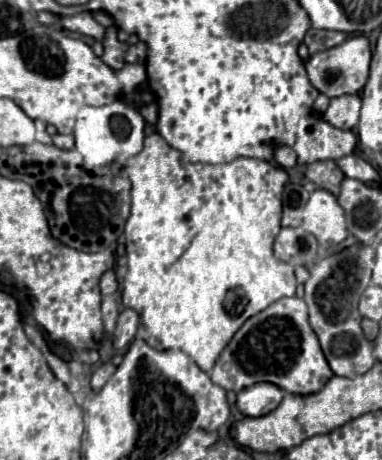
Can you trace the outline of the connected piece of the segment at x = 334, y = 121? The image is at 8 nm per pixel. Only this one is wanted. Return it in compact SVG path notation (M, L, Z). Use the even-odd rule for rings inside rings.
M338 96L330 100L328 110L322 118L340 130L352 130L358 124L360 114L360 96Z

